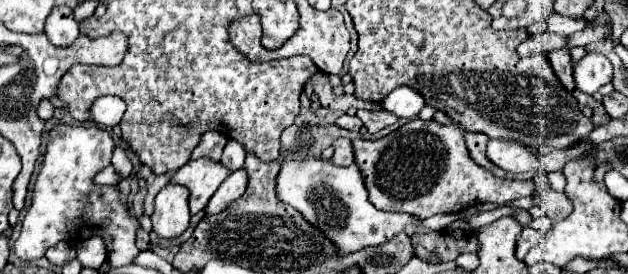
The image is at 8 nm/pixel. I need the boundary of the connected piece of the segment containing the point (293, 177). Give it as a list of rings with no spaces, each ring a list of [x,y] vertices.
[[[292,150],[280,164],[280,172],[276,176],[276,198],[296,208],[312,226],[320,228],[326,238],[330,238],[340,248],[342,254],[356,252],[366,246],[384,244],[392,240],[398,232],[404,232],[408,224],[416,224],[426,230],[444,230],[448,224],[460,220],[460,214],[440,214],[426,220],[416,220],[410,214],[382,212],[368,202],[364,178],[356,164],[352,164],[350,168],[340,168],[334,166],[330,160],[296,160],[296,156],[300,154]]]

